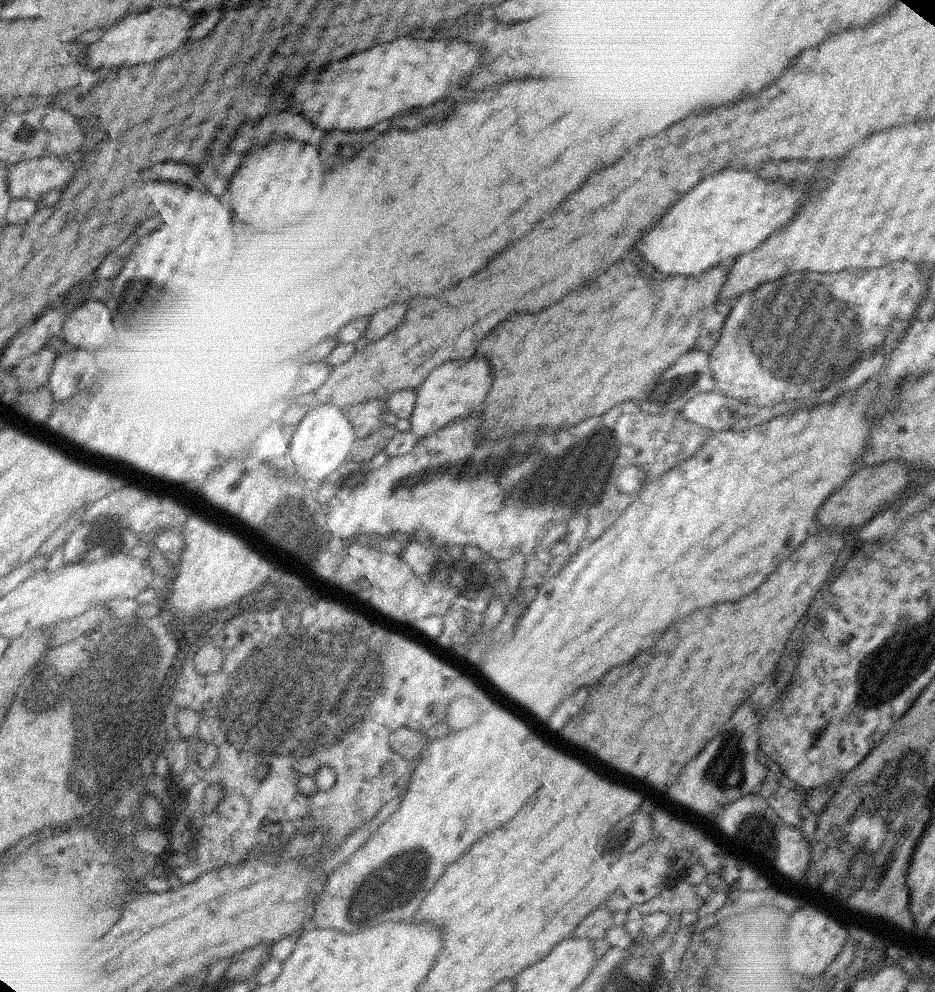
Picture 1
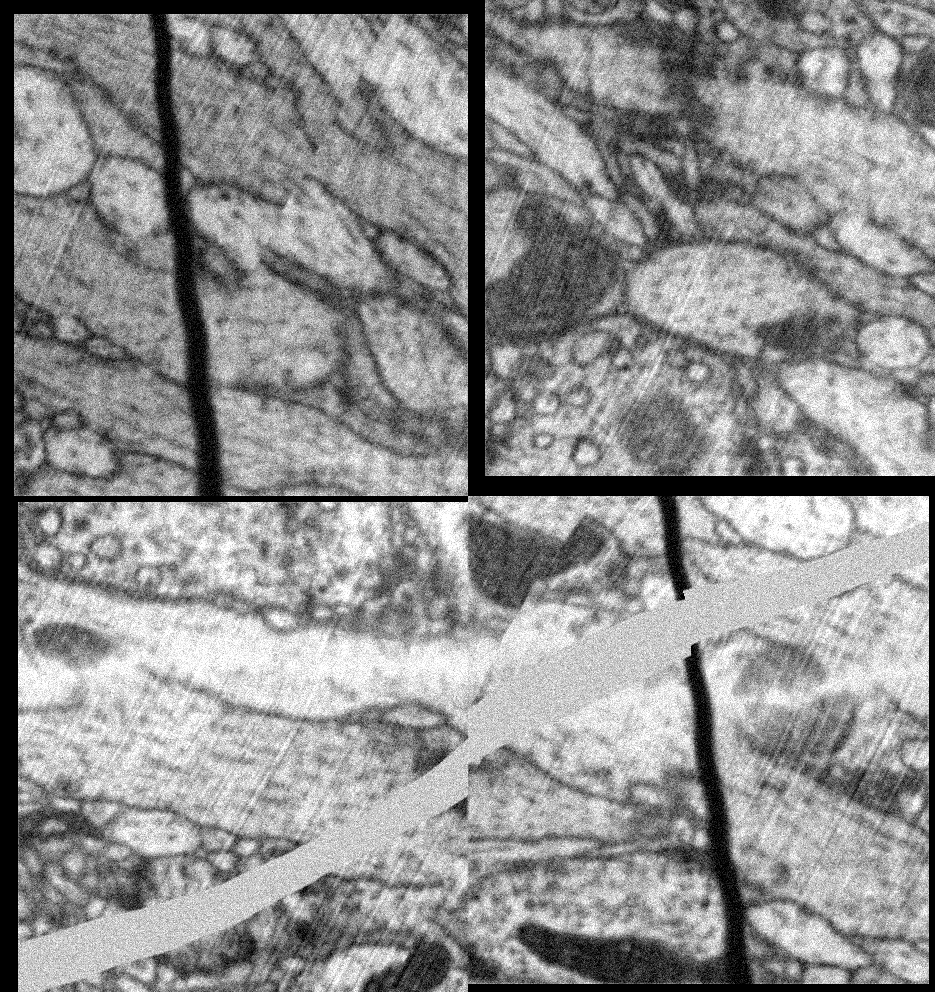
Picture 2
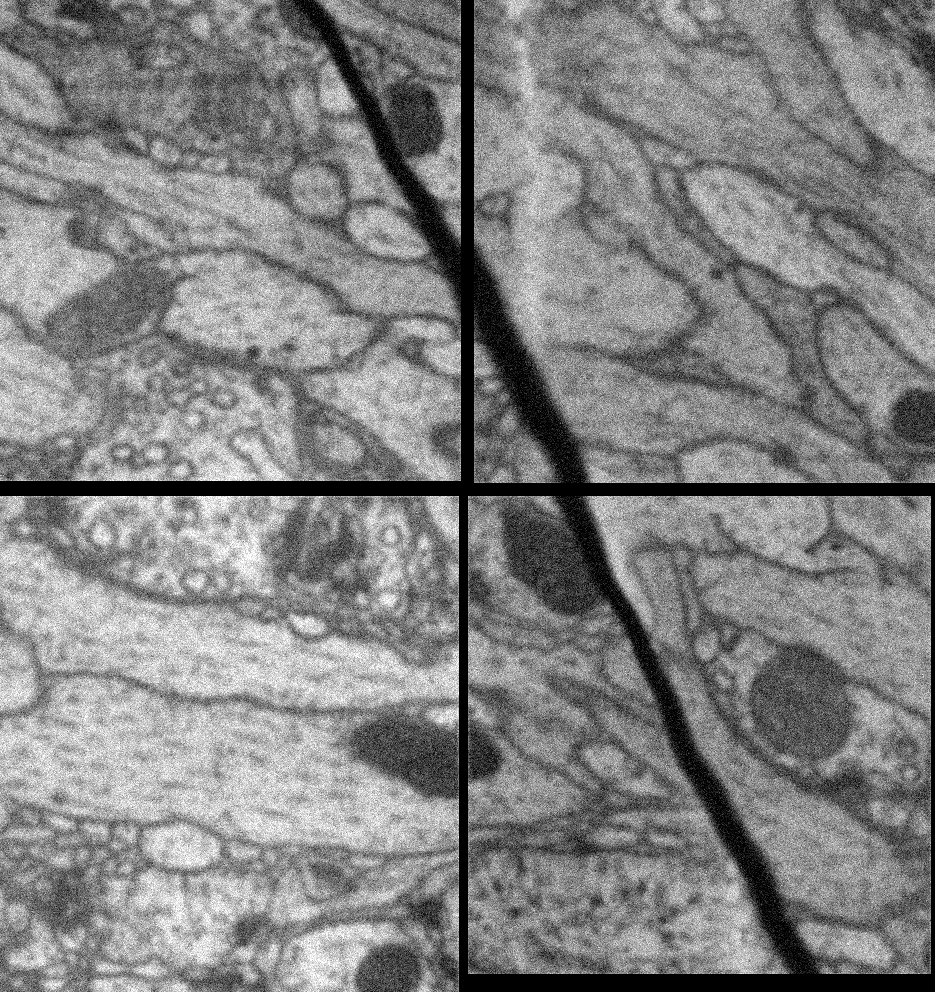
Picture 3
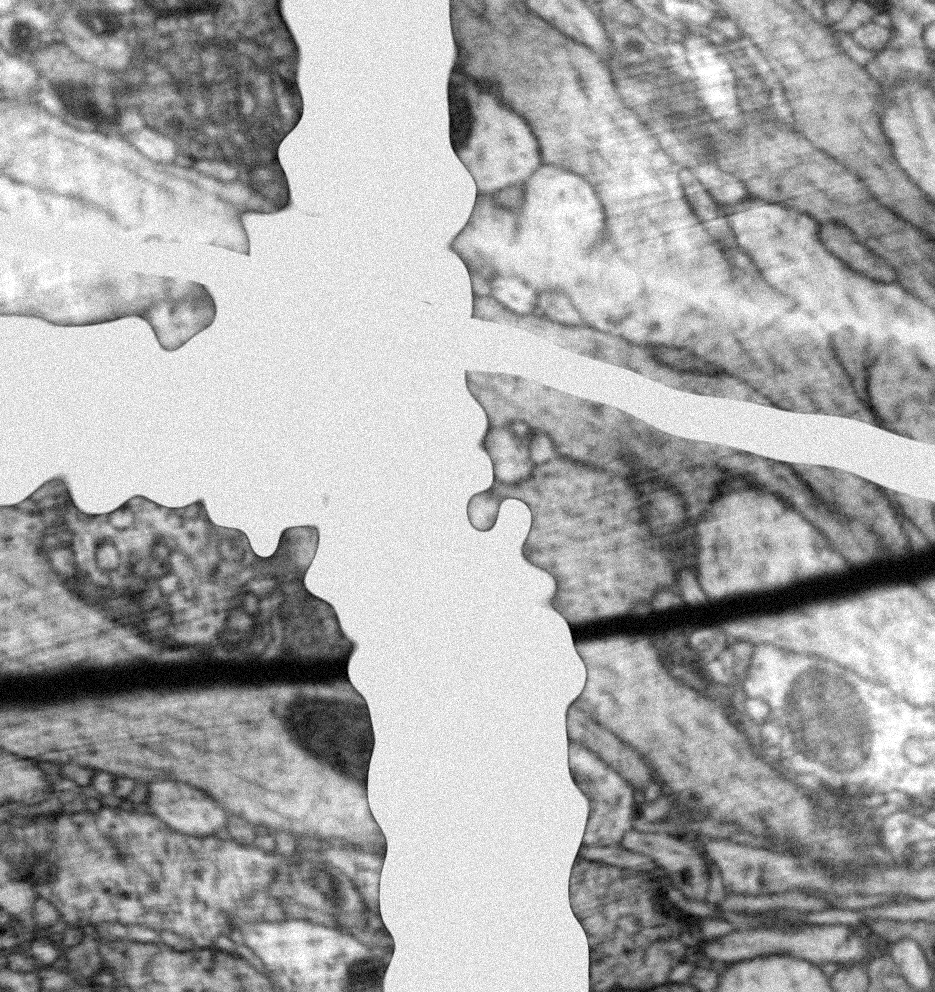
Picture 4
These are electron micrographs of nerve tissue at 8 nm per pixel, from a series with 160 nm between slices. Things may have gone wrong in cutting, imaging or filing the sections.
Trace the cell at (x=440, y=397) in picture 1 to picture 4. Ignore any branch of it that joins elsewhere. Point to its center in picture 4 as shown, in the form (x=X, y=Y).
(x=501, y=453)

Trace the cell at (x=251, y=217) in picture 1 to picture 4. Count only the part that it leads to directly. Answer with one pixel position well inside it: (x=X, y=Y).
(x=560, y=214)

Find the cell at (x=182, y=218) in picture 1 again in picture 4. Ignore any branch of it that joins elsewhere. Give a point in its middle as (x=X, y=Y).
(x=467, y=138)

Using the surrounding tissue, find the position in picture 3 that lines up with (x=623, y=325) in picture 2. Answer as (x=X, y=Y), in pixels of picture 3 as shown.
(x=183, y=340)

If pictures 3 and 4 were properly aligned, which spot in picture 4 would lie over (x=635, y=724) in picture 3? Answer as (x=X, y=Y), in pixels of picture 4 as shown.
(x=598, y=742)

